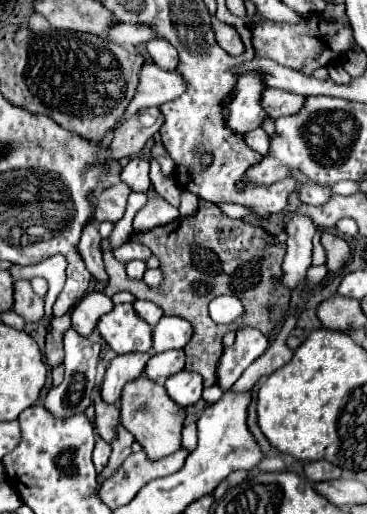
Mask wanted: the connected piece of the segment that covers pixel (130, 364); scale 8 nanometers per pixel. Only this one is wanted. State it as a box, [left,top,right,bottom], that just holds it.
[101,353,151,403]

